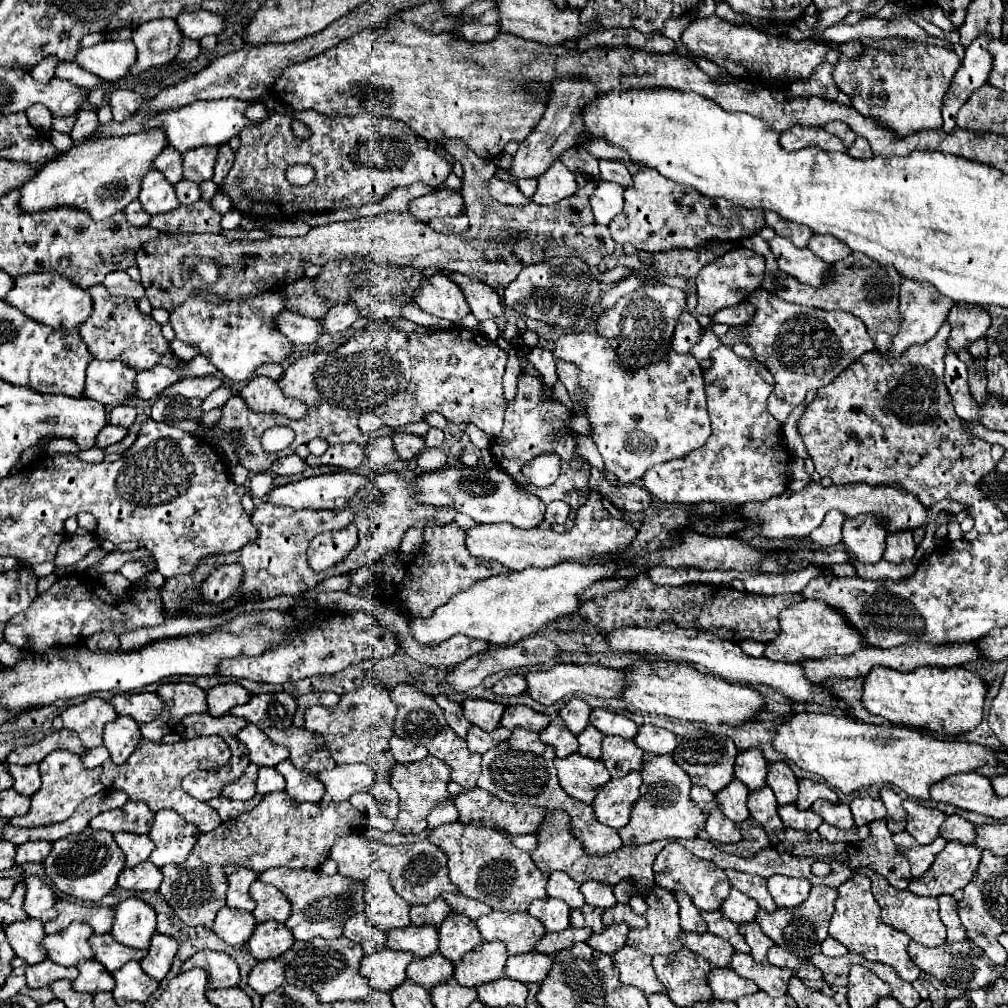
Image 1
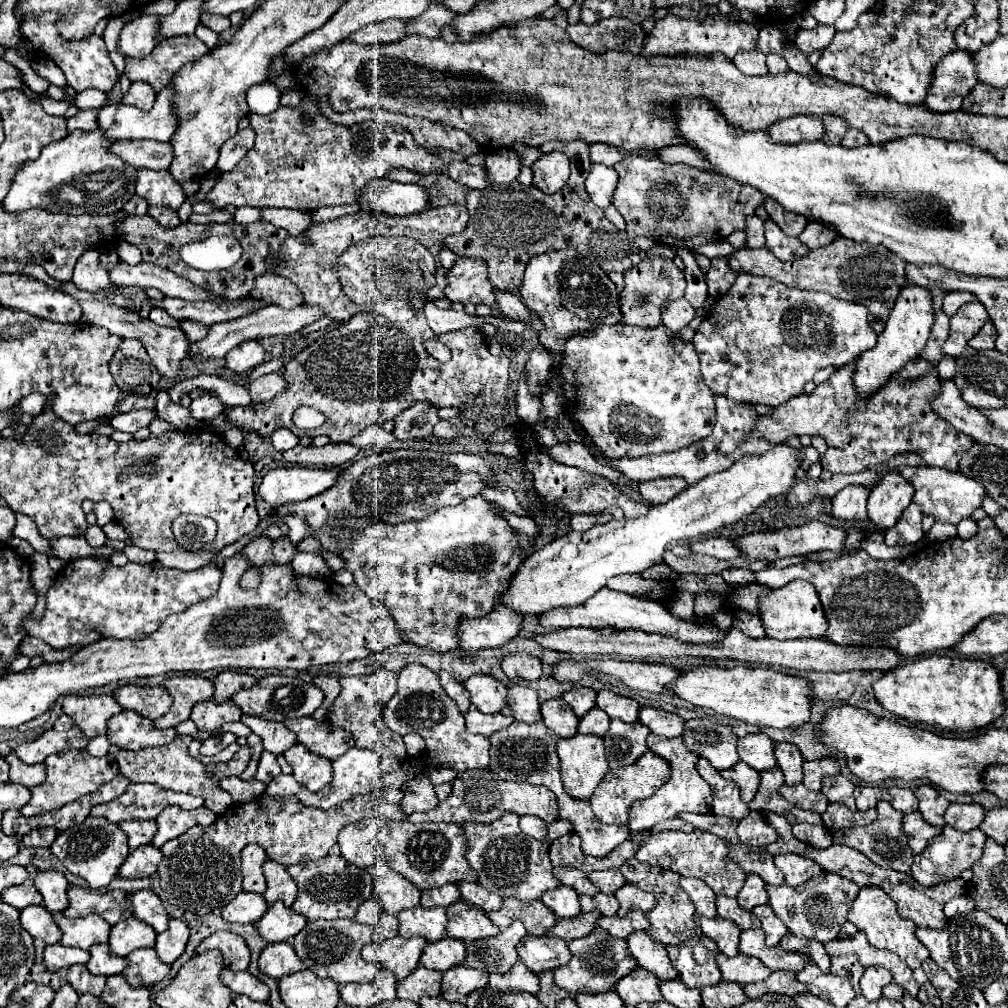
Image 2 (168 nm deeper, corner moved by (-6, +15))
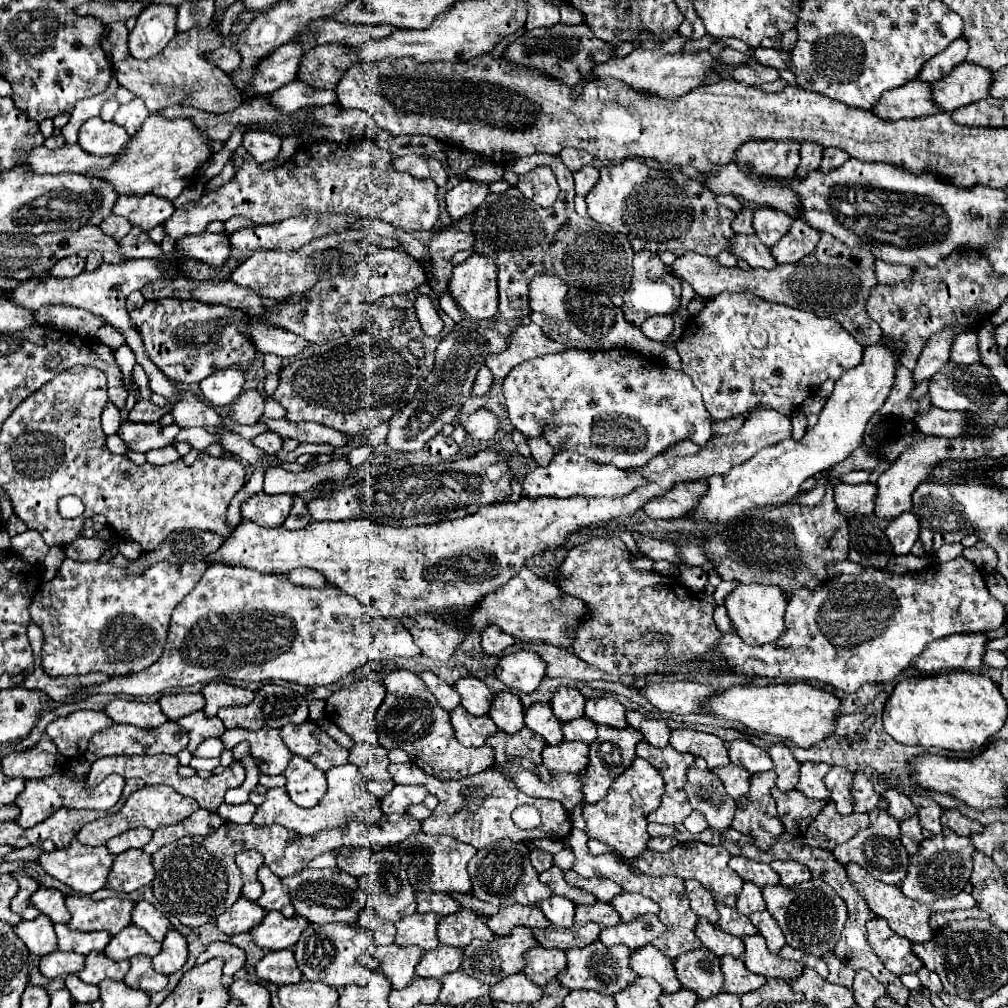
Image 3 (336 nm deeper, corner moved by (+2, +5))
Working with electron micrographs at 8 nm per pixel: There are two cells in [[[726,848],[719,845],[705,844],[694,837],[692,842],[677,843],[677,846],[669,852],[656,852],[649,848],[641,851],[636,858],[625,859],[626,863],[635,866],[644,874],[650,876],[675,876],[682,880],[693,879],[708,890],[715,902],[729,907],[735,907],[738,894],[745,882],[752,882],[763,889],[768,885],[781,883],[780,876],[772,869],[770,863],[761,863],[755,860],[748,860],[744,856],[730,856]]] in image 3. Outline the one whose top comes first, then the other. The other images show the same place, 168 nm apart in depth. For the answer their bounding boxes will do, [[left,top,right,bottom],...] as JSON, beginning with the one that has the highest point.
[[625,837,744,907],[729,856,781,889]]

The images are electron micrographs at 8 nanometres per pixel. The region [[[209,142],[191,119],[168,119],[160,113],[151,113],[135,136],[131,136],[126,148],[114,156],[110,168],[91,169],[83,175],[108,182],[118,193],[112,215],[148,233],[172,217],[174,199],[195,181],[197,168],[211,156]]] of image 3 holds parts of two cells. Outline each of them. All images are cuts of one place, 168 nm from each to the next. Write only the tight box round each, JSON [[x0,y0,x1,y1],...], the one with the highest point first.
[[83,113,211,202],[112,194,174,233]]

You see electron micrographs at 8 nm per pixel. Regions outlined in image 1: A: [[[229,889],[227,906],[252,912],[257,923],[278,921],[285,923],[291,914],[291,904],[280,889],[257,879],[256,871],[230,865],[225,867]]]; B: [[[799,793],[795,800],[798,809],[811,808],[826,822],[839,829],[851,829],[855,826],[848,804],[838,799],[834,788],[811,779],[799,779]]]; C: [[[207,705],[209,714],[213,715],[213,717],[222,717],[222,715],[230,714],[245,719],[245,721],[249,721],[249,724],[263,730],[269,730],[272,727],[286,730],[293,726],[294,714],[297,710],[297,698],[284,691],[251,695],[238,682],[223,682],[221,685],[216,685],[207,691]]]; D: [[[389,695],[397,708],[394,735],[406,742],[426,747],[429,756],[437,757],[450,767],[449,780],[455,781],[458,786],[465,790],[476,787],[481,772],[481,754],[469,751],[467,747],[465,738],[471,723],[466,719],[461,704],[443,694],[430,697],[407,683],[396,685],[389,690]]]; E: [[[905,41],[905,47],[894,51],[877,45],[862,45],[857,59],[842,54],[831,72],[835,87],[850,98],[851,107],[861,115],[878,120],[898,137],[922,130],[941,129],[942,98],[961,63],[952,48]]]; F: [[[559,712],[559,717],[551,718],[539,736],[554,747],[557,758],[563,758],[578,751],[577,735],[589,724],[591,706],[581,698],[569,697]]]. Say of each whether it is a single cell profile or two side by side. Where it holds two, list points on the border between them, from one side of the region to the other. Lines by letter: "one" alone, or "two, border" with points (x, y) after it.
A: two, border (256, 879), (248, 888), (249, 894), (255, 903), (254, 908), (250, 911)
B: two, border (839, 800), (831, 802), (825, 798), (819, 798), (811, 807)
C: two, border (251, 695), (246, 702), (234, 706), (228, 713)
D: two, border (434, 698), (443, 712), (447, 724), (460, 737), (464, 738)
E: one
F: two, border (560, 716), (565, 725), (576, 736)

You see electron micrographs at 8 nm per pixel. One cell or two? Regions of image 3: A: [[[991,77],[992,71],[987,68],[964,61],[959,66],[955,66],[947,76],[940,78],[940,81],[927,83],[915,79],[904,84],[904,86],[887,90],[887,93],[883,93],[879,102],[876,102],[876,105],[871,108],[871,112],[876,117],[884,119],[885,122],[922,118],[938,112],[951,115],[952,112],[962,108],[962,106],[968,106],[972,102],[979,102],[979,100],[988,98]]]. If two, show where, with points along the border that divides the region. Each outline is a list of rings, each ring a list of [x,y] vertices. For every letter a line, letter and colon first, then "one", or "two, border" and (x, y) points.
A: two, border (932, 83), (931, 100), (940, 111)

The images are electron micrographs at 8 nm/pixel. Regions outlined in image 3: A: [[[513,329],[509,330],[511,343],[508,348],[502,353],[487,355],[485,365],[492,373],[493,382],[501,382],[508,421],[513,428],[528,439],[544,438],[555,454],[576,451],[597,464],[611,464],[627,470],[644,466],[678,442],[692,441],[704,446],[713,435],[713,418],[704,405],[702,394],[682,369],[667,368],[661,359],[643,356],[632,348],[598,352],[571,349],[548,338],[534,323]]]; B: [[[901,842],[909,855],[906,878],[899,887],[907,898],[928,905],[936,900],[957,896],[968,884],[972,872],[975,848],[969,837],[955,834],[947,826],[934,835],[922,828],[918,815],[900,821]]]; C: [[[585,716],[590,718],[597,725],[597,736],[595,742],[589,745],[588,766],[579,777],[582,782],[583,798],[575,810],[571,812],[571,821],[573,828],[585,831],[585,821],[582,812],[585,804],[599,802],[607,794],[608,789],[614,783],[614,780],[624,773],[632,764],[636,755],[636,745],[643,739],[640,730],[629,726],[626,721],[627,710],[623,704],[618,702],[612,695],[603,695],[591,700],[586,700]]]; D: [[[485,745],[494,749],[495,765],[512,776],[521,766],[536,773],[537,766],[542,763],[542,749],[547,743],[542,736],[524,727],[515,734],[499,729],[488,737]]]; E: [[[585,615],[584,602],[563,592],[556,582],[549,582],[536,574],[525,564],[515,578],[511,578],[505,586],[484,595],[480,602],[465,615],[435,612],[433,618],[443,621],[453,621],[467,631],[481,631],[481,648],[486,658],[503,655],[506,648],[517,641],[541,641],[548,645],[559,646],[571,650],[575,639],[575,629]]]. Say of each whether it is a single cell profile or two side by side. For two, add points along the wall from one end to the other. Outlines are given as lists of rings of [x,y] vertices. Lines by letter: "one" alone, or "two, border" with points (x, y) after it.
A: two, border (567, 347), (564, 351), (546, 353), (532, 359), (527, 359), (516, 365), (502, 381)
B: two, border (935, 835), (925, 839), (917, 850), (909, 855)
C: two, border (597, 725), (605, 724), (616, 728), (628, 725)
D: one
E: two, border (480, 630), (487, 625), (497, 625), (516, 641)

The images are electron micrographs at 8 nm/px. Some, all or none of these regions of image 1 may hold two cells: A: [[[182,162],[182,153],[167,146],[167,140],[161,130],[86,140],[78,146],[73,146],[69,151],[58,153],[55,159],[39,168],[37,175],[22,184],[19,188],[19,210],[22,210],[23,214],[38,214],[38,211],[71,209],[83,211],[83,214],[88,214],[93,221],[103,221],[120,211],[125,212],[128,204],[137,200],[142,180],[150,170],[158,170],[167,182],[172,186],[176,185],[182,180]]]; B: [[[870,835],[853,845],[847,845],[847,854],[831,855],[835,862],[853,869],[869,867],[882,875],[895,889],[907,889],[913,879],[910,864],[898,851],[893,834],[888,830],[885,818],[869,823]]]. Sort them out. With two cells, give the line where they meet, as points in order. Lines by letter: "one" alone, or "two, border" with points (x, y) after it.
A: two, border (166, 145), (150, 161), (151, 169)
B: one

